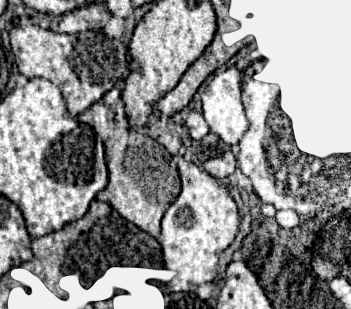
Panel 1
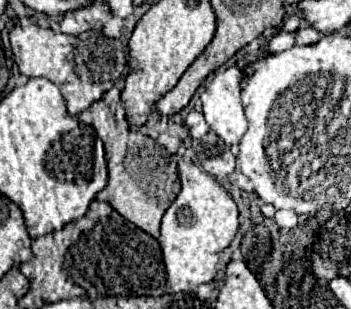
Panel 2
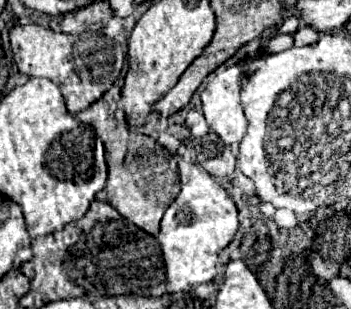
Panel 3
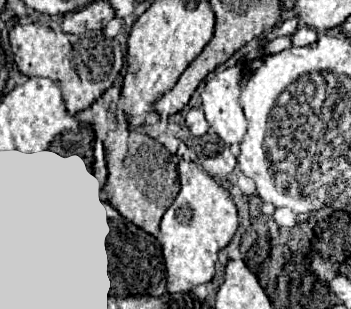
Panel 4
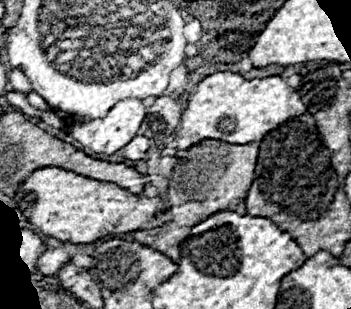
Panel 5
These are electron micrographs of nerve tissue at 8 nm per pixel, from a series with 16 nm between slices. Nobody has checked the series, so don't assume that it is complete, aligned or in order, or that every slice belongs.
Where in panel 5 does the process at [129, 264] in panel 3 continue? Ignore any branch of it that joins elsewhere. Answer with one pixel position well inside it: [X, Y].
[296, 186]

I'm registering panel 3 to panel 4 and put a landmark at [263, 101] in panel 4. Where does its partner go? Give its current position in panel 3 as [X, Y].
[263, 101]

